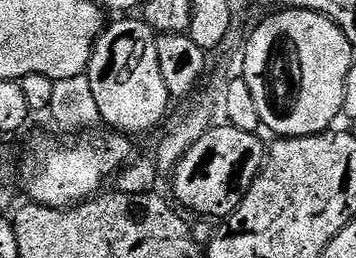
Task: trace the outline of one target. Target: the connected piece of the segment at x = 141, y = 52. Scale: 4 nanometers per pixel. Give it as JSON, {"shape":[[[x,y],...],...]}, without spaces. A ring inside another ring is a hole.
{"shape":[[[142,19],[113,21],[96,41],[86,76],[98,102],[100,120],[109,130],[125,135],[148,133],[163,123],[170,104],[162,67],[158,67],[158,34]]]}

